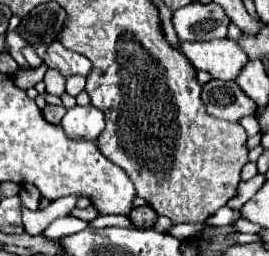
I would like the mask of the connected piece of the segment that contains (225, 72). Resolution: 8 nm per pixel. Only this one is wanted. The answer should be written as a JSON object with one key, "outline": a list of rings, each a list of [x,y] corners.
{"outline":[[[229,38],[181,42],[181,52],[197,70],[205,70],[219,80],[235,80],[247,60],[247,54]]]}

